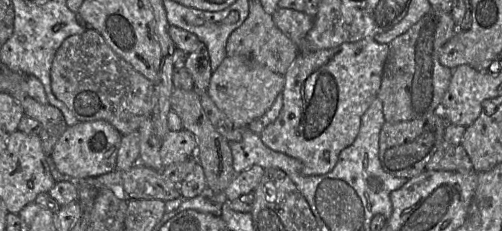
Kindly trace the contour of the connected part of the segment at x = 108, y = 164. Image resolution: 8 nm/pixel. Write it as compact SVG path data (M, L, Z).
M103 120L77 122L67 126L50 154L57 170L73 180L93 178L115 170L122 135Z

